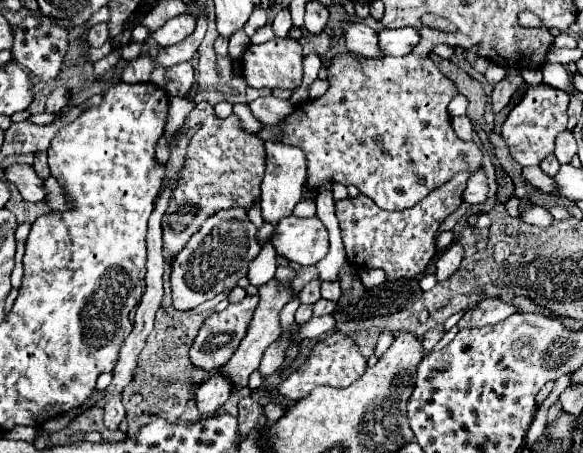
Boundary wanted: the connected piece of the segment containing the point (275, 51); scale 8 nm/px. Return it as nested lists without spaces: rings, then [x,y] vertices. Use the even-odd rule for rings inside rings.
[[[274,37],[262,45],[250,45],[242,55],[242,75],[254,89],[290,89],[302,83],[302,47],[290,37]]]

